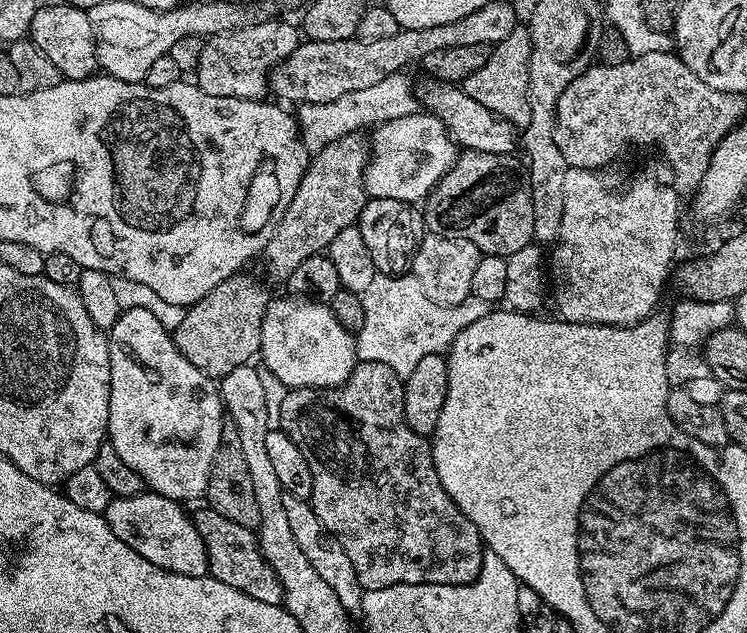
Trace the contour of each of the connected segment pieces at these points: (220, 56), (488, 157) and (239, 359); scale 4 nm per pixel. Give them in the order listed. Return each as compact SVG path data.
M269 18L260 21L259 24L247 24L245 28L239 28L226 34L218 34L205 39L202 46L202 58L198 58L198 66L194 73L194 82L206 94L214 94L218 98L246 98L247 100L265 99L269 91L268 77L276 64L282 61L301 44L302 32L299 27L287 24L284 20Z
M461 151L452 169L432 187L431 194L423 201L422 215L425 229L431 235L466 238L466 242L474 242L485 256L507 258L534 240L534 198L525 161L516 154Z
M237 274L226 278L197 304L188 305L182 322L174 329L178 350L202 374L219 378L249 363L260 351L262 318L268 309L270 293L252 276Z

